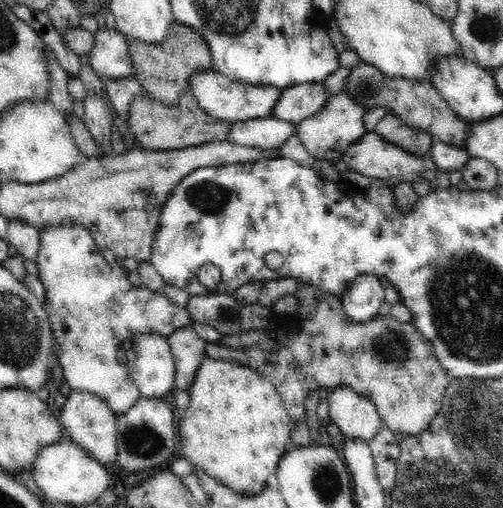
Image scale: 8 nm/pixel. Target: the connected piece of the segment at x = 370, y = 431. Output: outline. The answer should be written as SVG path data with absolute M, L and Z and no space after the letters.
M334 388L326 401L330 414L328 422L336 425L349 440L371 442L383 428L383 420L373 401L352 388Z

